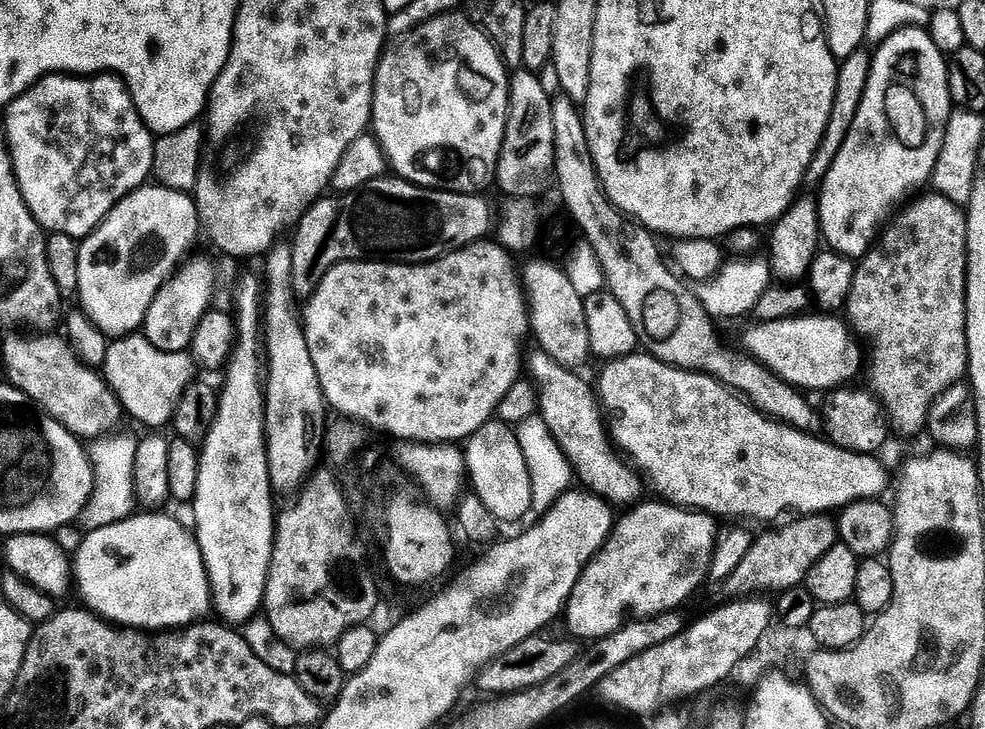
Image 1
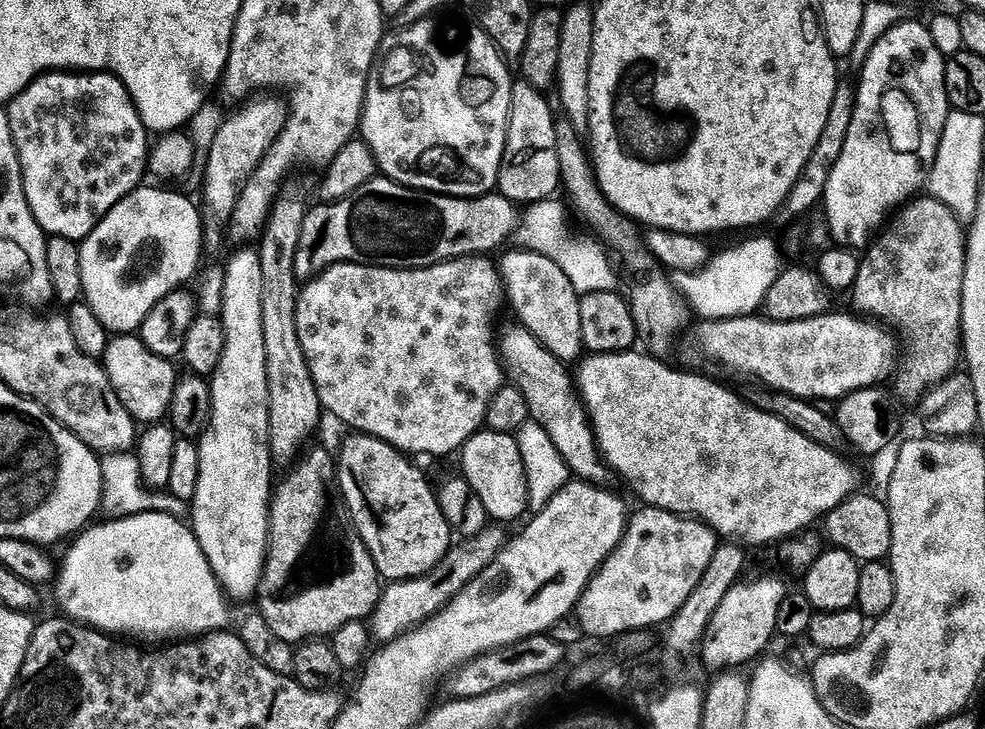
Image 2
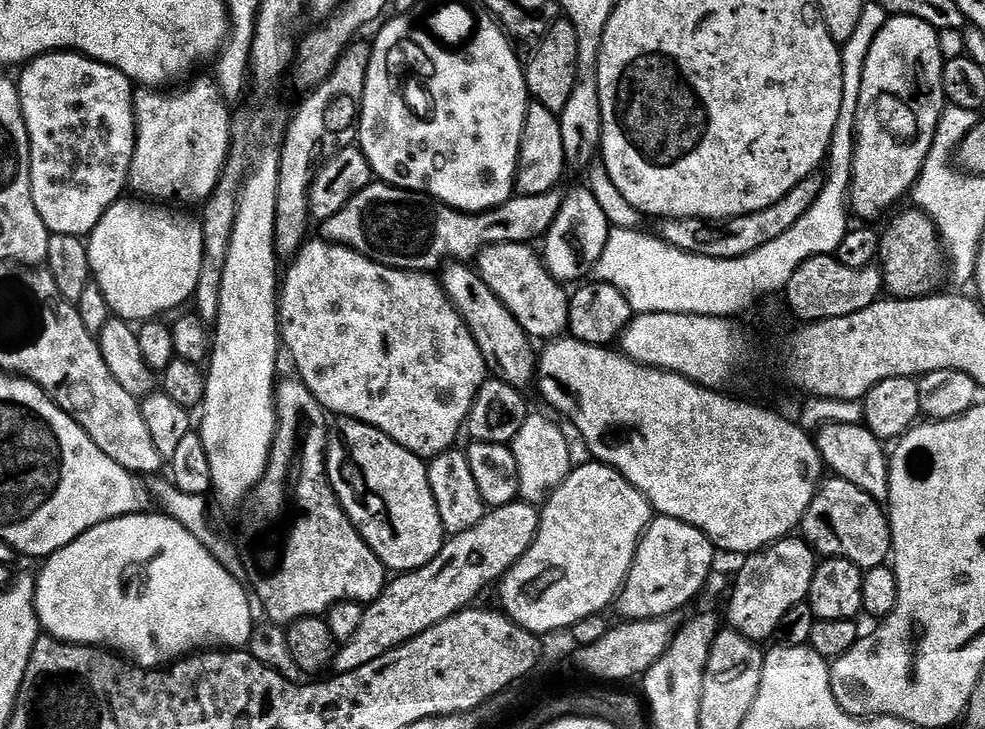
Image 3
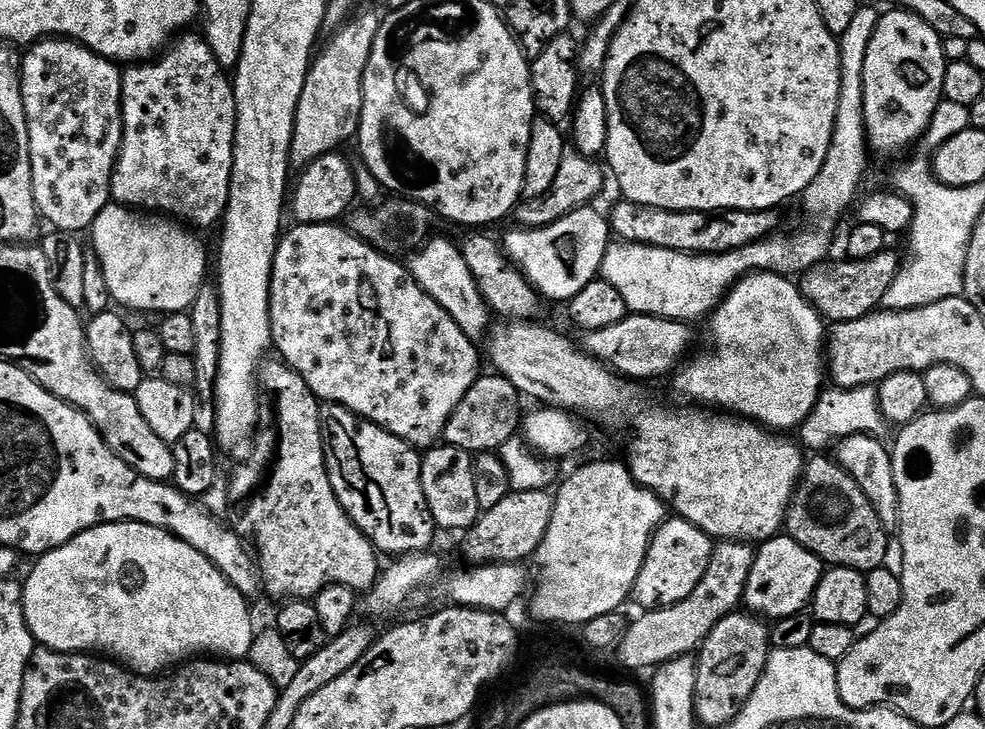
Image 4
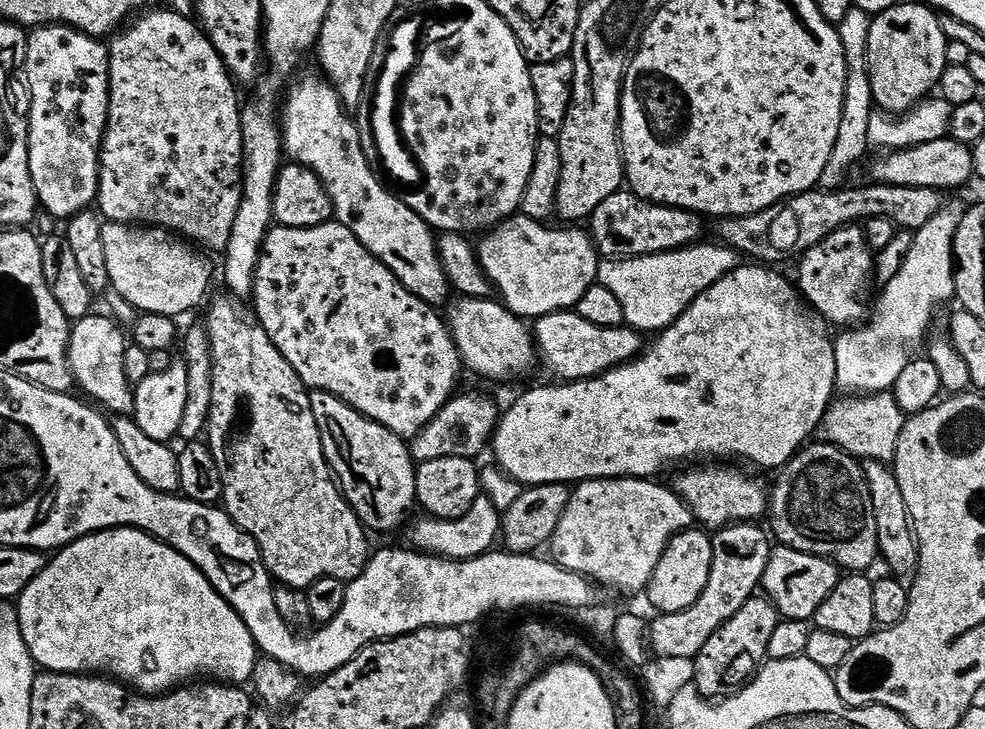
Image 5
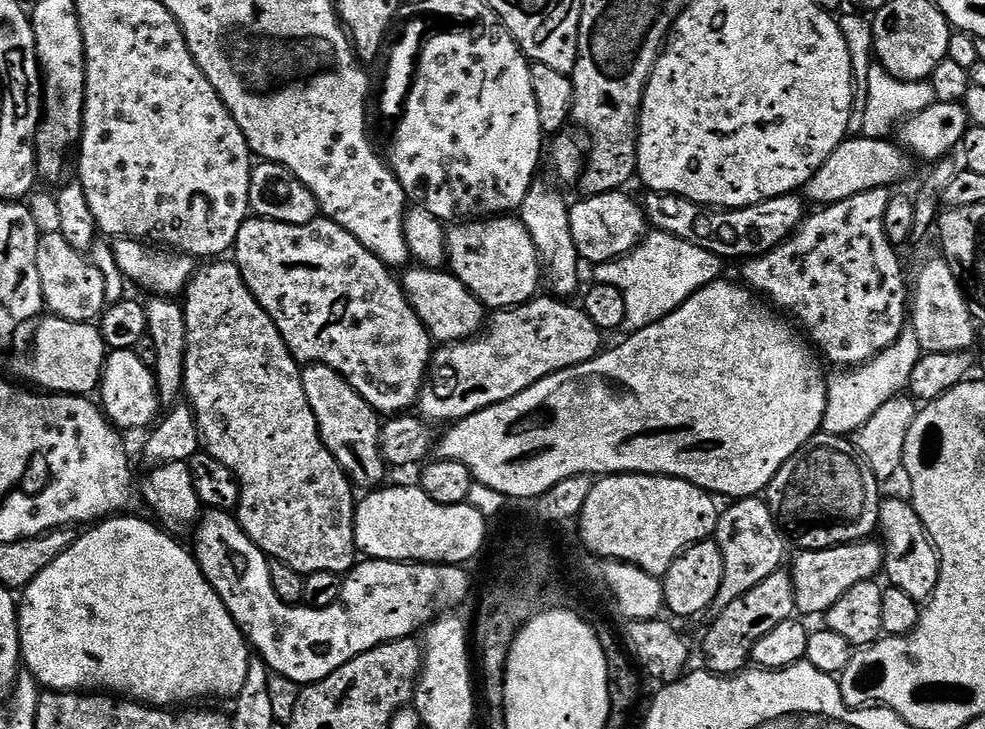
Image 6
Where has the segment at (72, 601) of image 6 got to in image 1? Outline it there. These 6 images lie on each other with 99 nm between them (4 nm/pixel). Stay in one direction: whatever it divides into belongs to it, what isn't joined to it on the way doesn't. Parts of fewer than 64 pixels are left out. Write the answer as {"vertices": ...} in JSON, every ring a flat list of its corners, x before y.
{"vertices":[[133,514,105,528,94,528,74,552,74,582,91,611,97,616,126,628,141,630,180,630,203,621,210,612,212,593,204,556,196,537,172,516,164,514]]}

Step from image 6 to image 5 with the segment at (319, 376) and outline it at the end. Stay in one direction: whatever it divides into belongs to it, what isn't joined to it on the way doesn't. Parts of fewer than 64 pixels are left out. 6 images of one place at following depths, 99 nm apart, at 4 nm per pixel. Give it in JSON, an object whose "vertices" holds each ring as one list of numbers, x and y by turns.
{"vertices":[[313,391,312,409,318,422,318,430,322,438,324,453,332,474,340,486,350,506,360,516,360,522,365,529,376,532,392,532,408,516,408,511,416,504,416,469,409,445,386,426,366,418,358,410,354,410,346,401,340,400,329,392]]}

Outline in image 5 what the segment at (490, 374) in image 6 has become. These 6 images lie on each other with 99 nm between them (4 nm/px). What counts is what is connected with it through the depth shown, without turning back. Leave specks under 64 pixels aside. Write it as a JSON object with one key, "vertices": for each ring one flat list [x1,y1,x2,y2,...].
{"vertices":[[575,310,554,312,537,319,534,324,534,339,543,359,545,356,549,366,560,375,557,377,564,382,601,376,612,368,635,360,645,347,645,337,637,329,627,326,594,326,594,322,586,322,586,318,579,316]]}

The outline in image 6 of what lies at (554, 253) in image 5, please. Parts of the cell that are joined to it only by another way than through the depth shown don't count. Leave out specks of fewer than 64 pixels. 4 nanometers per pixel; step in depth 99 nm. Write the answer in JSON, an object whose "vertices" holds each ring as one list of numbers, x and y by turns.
{"vertices":[[476,218,471,222,456,222,447,229,448,263,452,275,456,276,483,304,490,310,507,310,527,304,537,295,538,286,542,284,540,255,524,229,524,225,516,218]]}

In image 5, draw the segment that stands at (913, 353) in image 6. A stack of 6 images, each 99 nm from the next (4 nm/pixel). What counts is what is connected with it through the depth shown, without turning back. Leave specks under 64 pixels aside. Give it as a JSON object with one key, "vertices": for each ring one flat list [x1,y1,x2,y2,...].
{"vertices":[[951,206,941,208,937,216,930,218,926,226,915,229,913,245,906,255,898,274,889,284,883,285,884,297,874,304,874,315,867,321,866,326,857,327,855,330,844,330,835,337,836,346,836,386,848,394,871,394,886,392,898,380,898,374,906,370,910,353,908,347,923,334,932,320,932,311,938,304,950,301,956,295,956,265,954,263,954,249,956,246,956,231,960,228,961,213,955,212]]}

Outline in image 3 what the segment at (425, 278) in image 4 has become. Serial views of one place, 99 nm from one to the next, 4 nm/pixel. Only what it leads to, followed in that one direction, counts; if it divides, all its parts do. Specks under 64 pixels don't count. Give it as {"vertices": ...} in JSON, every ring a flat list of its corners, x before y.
{"vertices":[[464,262,449,263,443,269,444,290,452,299,452,305,462,314,474,342,478,342,485,362,494,369,495,375,510,386,527,389,527,384,531,380,533,383,538,372,538,356,535,351,532,353,533,337,522,330,518,318,514,318,514,314,510,314,508,307,496,297,494,290,486,286,479,271,475,267,468,267,472,266]]}

